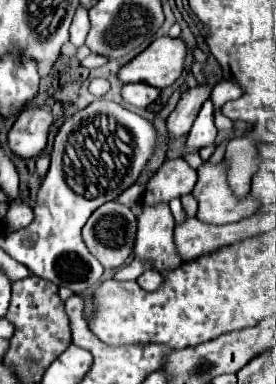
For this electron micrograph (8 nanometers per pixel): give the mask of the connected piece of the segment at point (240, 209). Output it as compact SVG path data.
M222 159L220 163L204 161L198 167L198 183L192 189L192 195L198 201L196 217L202 223L224 225L240 221L248 215L254 215L260 209L258 199L248 193L246 197L236 197L226 179L228 161Z

